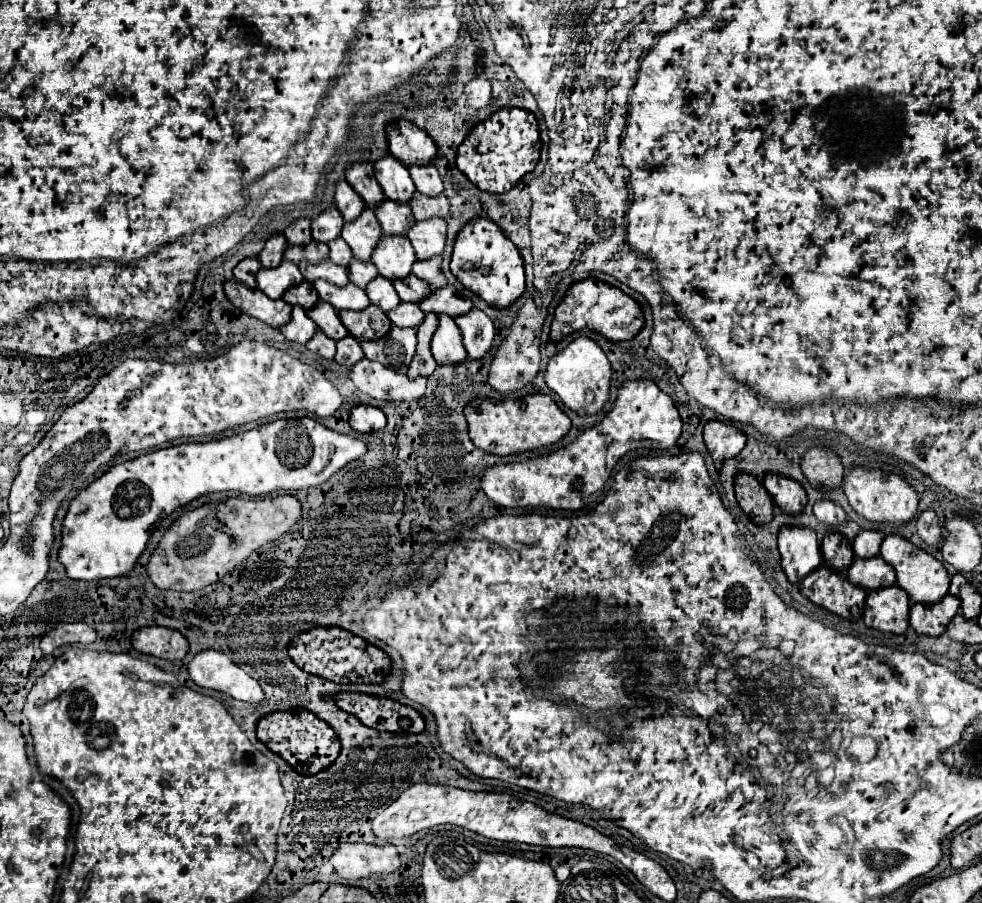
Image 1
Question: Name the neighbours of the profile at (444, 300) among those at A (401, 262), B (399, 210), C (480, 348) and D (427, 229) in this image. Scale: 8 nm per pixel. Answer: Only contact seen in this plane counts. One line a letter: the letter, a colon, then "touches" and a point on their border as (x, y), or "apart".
A: apart
B: apart
C: touches (464, 313)
D: apart

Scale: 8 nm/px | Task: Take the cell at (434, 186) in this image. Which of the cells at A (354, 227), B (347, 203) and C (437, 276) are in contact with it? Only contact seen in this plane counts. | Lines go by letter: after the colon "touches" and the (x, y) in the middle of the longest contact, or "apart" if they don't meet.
A: apart
B: apart
C: apart

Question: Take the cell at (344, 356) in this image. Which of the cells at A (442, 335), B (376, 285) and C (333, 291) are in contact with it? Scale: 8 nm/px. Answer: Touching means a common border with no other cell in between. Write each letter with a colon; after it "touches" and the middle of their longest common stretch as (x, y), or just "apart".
A: apart
B: apart
C: apart

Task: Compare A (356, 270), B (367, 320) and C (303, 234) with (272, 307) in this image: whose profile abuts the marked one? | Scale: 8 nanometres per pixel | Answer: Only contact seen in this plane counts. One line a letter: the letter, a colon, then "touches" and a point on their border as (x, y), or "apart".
A: apart
B: apart
C: apart

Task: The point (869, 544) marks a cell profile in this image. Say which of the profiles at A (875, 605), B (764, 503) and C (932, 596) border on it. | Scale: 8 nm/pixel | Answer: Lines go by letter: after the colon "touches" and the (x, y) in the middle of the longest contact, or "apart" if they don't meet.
A: apart
B: apart
C: touches (880, 545)

